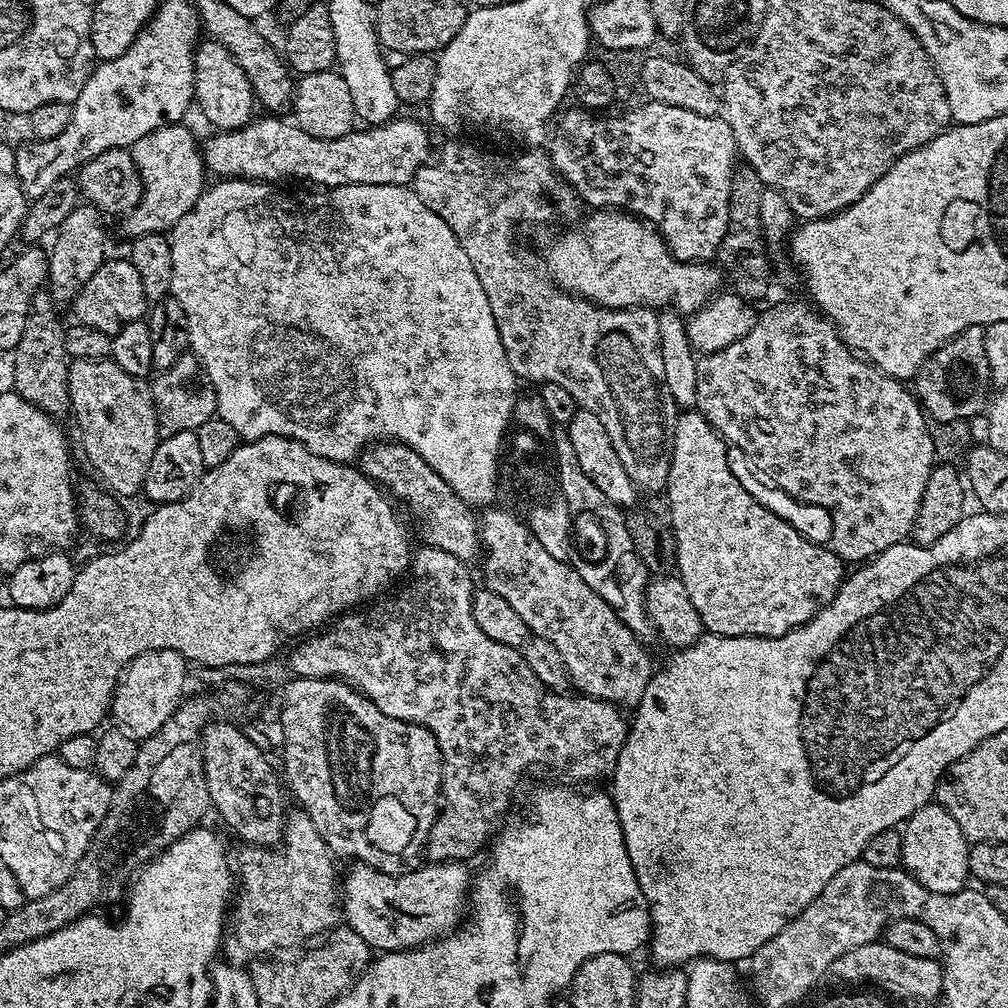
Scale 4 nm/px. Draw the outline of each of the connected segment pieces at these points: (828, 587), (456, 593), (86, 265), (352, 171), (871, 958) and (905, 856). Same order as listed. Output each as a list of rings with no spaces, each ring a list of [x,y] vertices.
[[[684,410],[679,413],[676,417],[676,425],[674,426],[674,434],[672,435],[672,457],[670,458],[670,474],[668,475],[668,487],[666,489],[666,497],[668,496],[668,512],[672,515],[672,524],[670,520],[670,528],[674,533],[674,543],[676,545],[676,566],[675,571],[678,573],[683,586],[686,586],[686,591],[690,594],[690,599],[694,604],[698,614],[701,615],[701,622],[704,623],[705,629],[713,636],[784,636],[787,632],[793,632],[795,628],[801,628],[802,625],[808,623],[808,621],[815,618],[820,611],[826,605],[828,605],[834,597],[836,597],[836,591],[839,590],[841,584],[844,583],[846,579],[846,568],[845,561],[840,559],[840,555],[837,552],[832,551],[831,547],[825,546],[823,544],[815,544],[814,542],[807,541],[806,538],[794,528],[793,525],[787,524],[782,518],[776,517],[770,512],[764,505],[760,505],[758,501],[755,500],[750,494],[747,493],[746,489],[739,484],[738,478],[730,472],[729,466],[727,466],[727,450],[726,441],[719,432],[713,428],[712,423],[704,417],[699,410]]]
[[[417,547],[410,561],[410,575],[414,578],[412,592],[397,589],[391,593],[392,600],[377,601],[376,620],[364,618],[359,610],[343,613],[331,626],[301,639],[288,656],[293,677],[339,678],[359,688],[382,714],[399,716],[401,720],[428,728],[434,738],[440,736],[438,746],[444,744],[440,758],[448,756],[448,760],[444,763],[444,780],[440,784],[442,803],[434,826],[430,826],[426,849],[427,859],[435,862],[468,862],[487,842],[488,836],[489,840],[495,837],[509,819],[508,807],[520,779],[539,764],[569,772],[576,780],[607,781],[616,769],[618,754],[630,727],[617,705],[583,694],[575,700],[569,694],[548,688],[538,680],[534,670],[526,666],[517,649],[489,638],[478,622],[474,622],[474,583],[468,568],[465,561],[446,554],[446,550]]]
[[[81,202],[69,207],[64,221],[51,237],[52,248],[48,252],[48,278],[46,288],[51,292],[57,305],[68,306],[75,300],[80,288],[103,266],[106,253],[104,247],[108,244],[108,232],[104,229],[105,217],[100,209],[92,207],[87,202]]]
[[[264,114],[264,117],[253,119],[244,128],[228,131],[213,131],[208,141],[203,141],[202,155],[205,169],[217,172],[220,178],[243,178],[261,182],[284,182],[287,176],[297,176],[300,180],[313,180],[311,183],[325,188],[337,188],[343,184],[402,184],[413,183],[416,171],[427,164],[430,159],[428,151],[432,140],[428,132],[416,120],[393,118],[386,124],[373,124],[365,127],[365,132],[353,130],[338,138],[318,138],[295,123],[280,120],[279,115]]]
[[[883,942],[854,946],[854,950],[846,950],[846,954],[842,954],[832,964],[831,971],[840,976],[849,976],[852,980],[869,980],[872,983],[869,985],[885,993],[897,992],[900,996],[913,996],[916,1000],[932,1000],[935,996],[937,999],[944,990],[944,970],[939,959],[904,954],[902,950],[896,950],[894,946]]]
[[[929,802],[902,825],[902,864],[926,890],[938,894],[954,894],[969,883],[969,840],[962,834],[962,826],[954,822],[950,810]]]

